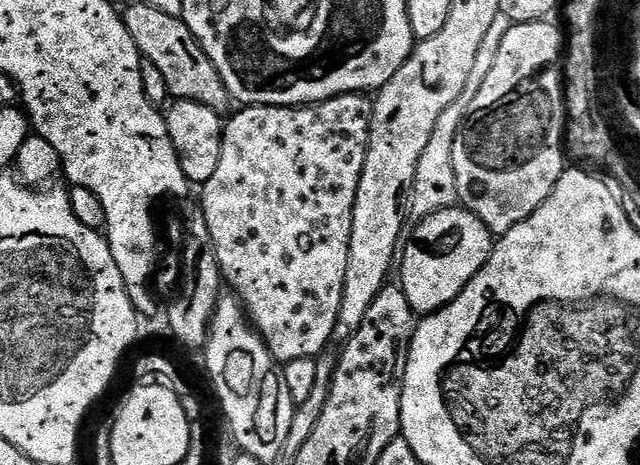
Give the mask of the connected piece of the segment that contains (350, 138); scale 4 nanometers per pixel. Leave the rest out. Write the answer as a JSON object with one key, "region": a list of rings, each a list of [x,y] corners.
{"region":[[[355,93],[353,95],[337,95],[334,99],[325,99],[320,104],[304,107],[246,105],[238,110],[242,111],[236,112],[237,110],[235,110],[229,116],[231,119],[225,120],[222,129],[220,165],[216,168],[216,173],[212,173],[212,177],[208,177],[208,181],[201,184],[200,187],[200,191],[202,191],[200,206],[208,221],[208,233],[212,233],[212,245],[216,249],[218,263],[225,272],[225,282],[229,286],[231,283],[235,287],[233,290],[236,292],[254,330],[266,342],[266,347],[274,354],[275,360],[279,364],[285,365],[300,357],[317,357],[329,348],[326,346],[332,343],[334,330],[338,324],[340,301],[344,297],[344,273],[348,273],[348,253],[350,252],[356,193],[368,153],[370,118],[374,112],[374,105],[365,94]]]}

